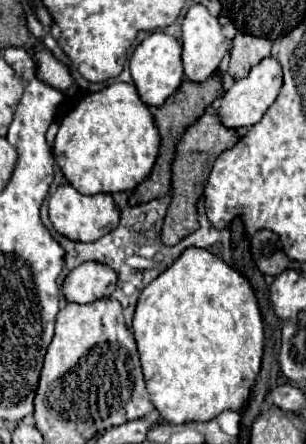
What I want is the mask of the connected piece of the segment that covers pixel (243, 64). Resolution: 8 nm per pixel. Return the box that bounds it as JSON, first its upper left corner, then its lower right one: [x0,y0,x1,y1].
[229,34,271,80]

